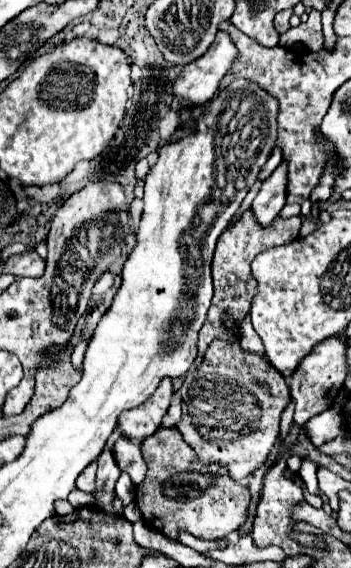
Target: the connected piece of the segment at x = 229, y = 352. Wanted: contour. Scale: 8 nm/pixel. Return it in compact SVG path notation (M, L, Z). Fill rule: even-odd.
M213 340L203 362L185 374L181 386L181 420L175 428L205 464L225 466L235 482L241 482L259 466L279 438L279 418L291 402L283 376L265 356L243 352L239 342ZM263 386L269 386L265 392Z

